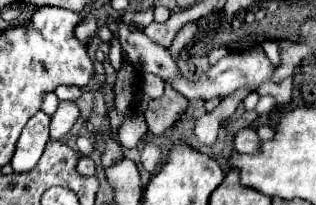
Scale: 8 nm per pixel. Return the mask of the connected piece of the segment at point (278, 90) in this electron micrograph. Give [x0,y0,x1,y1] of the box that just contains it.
[258,78,294,104]

